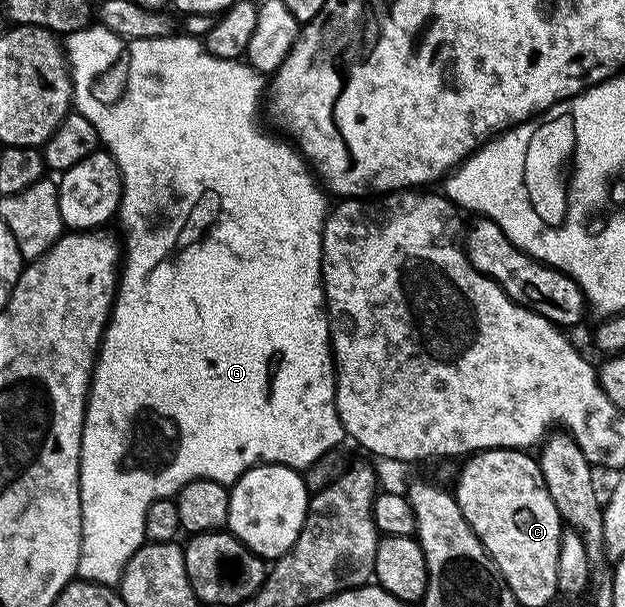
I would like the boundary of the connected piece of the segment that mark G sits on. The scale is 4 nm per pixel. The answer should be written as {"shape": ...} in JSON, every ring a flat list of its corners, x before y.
{"shape":[[91,25,65,36,64,50,70,69,73,110,92,121,101,146,109,150,122,174,122,202,117,218,122,219,122,231,126,234,124,258,120,263,110,322,102,334,94,373,90,376,78,458,82,556,78,559,77,578,114,587,121,584,122,568,146,539,144,517,152,501,177,496,180,488,197,479,232,485,249,467,263,463,283,463,286,467,305,469,316,461,316,457,324,457,324,453,335,450,338,442,344,439,342,422,334,404,336,368,322,287,322,234,328,214,328,195,293,142,282,137,273,139,262,128,258,111,260,115,264,103,264,79,249,63,218,59,208,53,201,38,185,33,166,35,162,39,121,39,101,25]]}

